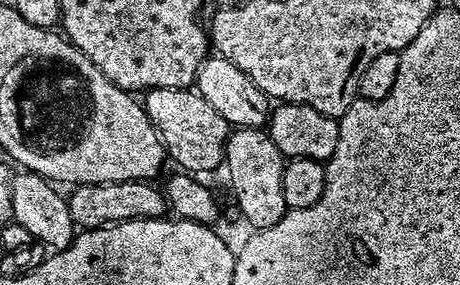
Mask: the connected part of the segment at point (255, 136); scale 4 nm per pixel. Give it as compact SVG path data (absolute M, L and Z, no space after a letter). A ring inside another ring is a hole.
M239 127L226 138L225 170L230 170L230 187L238 202L238 211L251 223L251 228L261 229L276 225L287 213L284 201L282 169L284 157L272 137L260 127Z

